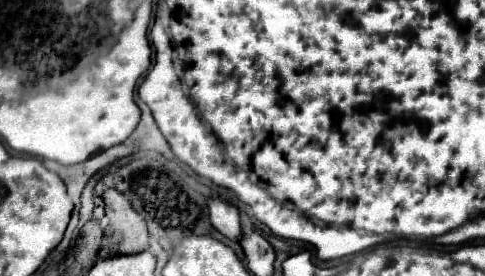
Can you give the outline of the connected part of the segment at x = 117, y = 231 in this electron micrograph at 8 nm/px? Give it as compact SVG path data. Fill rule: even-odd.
M105 190L105 216L109 220L103 236L103 250L109 256L137 254L147 250L149 234L147 224L139 212L133 210L131 202L119 194L119 190Z

